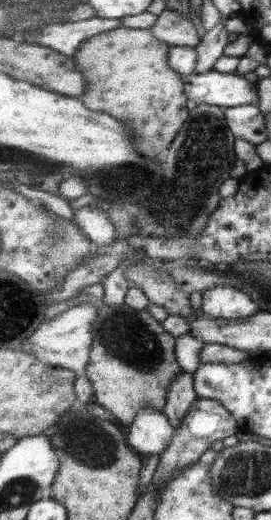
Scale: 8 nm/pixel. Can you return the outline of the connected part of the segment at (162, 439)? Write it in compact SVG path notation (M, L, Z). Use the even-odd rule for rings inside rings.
M142 407L125 429L125 442L136 455L159 455L172 435L173 428L161 411Z

